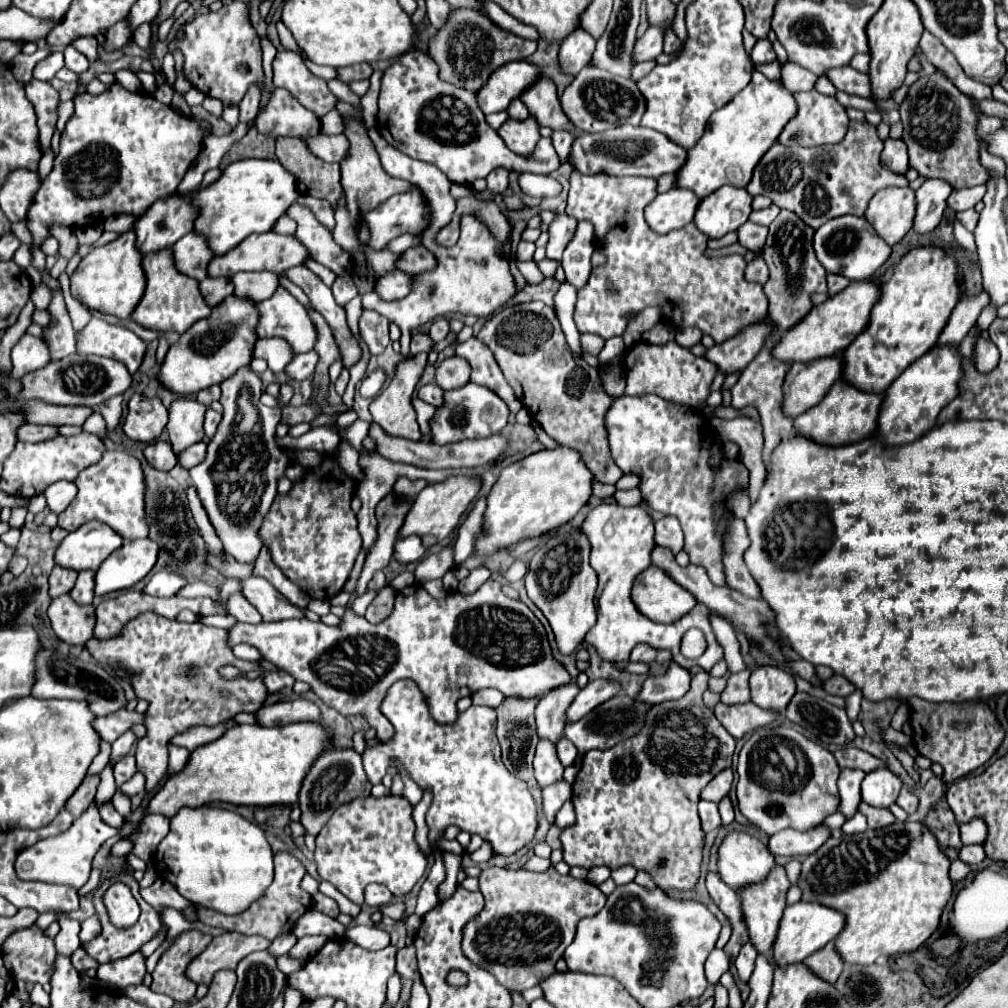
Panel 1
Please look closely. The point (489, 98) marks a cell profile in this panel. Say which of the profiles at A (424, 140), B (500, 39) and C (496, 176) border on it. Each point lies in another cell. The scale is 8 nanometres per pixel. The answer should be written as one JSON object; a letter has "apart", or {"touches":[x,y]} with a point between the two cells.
{"A":{"touches":[479,106]},"B":{"touches":[495,70]},"C":"apart"}

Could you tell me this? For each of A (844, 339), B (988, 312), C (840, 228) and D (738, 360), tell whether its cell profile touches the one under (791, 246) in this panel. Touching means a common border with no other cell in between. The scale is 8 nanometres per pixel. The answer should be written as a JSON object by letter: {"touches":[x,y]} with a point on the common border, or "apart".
{"A":{"touches":[798,321]},"B":"apart","C":{"touches":[815,253]},"D":{"touches":[775,324]}}

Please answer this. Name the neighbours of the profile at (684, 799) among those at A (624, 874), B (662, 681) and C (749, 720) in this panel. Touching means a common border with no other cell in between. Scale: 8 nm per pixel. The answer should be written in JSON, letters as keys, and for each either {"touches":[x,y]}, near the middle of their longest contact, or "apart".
{"A":{"touches":[625,864]},"B":{"touches":[669,700]},"C":{"touches":[723,726]}}

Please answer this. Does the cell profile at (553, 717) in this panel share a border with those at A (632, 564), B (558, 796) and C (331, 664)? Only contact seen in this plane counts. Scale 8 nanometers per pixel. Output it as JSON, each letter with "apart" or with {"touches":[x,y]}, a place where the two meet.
{"A":"apart","B":"apart","C":{"touches":[556,688]}}

